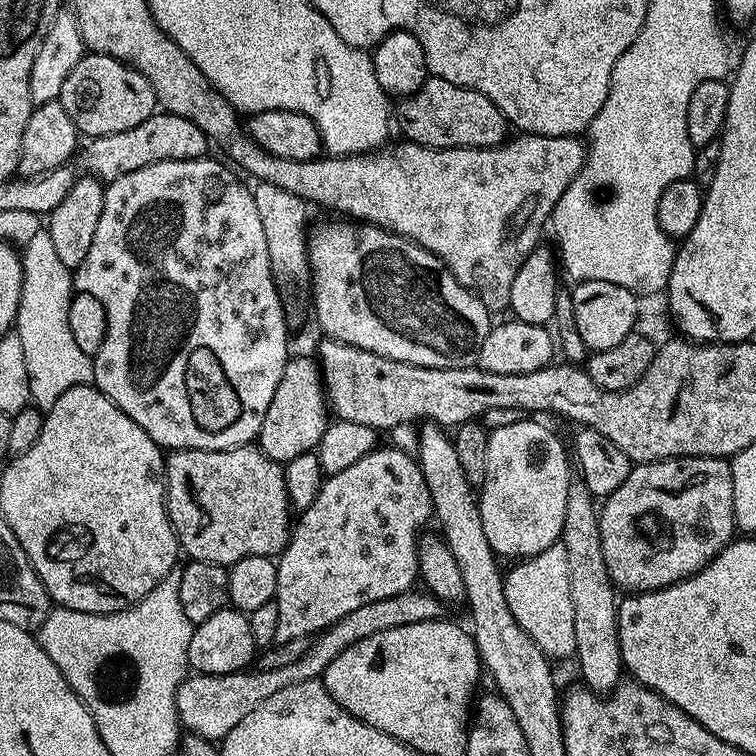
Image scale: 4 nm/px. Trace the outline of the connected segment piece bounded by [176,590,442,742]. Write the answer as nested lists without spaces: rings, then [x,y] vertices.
[[[413,590],[394,594],[394,598],[382,598],[378,602],[370,602],[358,606],[358,610],[350,610],[346,618],[334,622],[315,637],[310,650],[298,658],[298,662],[290,662],[290,666],[282,666],[278,670],[245,670],[231,672],[225,676],[189,675],[178,686],[176,691],[176,717],[191,735],[201,736],[213,742],[224,739],[254,706],[262,706],[266,698],[298,682],[306,682],[323,677],[324,672],[334,662],[342,650],[346,650],[354,642],[368,638],[370,634],[378,634],[382,630],[394,630],[398,626],[421,624],[427,620],[435,620],[441,615],[441,601],[424,590]]]

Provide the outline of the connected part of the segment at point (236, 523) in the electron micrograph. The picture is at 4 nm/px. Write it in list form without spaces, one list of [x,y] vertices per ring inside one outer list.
[[[252,444],[213,452],[197,448],[169,451],[164,466],[164,503],[168,505],[168,520],[180,541],[183,555],[193,560],[231,566],[251,556],[279,557],[288,545],[290,505],[283,467]]]

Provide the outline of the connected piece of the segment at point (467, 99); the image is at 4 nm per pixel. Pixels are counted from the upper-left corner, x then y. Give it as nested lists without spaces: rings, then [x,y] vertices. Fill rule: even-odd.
[[[429,75],[424,85],[412,96],[403,97],[394,108],[394,124],[400,127],[405,141],[421,144],[427,148],[494,148],[509,139],[510,125],[508,119],[494,106],[486,94],[478,94],[478,90],[458,86],[454,82],[446,82],[446,78]]]

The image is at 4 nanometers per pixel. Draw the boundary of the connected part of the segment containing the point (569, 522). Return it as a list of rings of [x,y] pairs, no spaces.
[[[573,479],[566,490],[566,518],[560,540],[566,546],[566,559],[570,561],[570,598],[574,602],[576,639],[574,660],[580,663],[583,687],[597,694],[608,694],[622,680],[620,632],[616,628],[618,592],[610,578],[610,570],[606,570],[600,537],[600,513],[597,505],[592,503],[592,491],[583,480]]]

